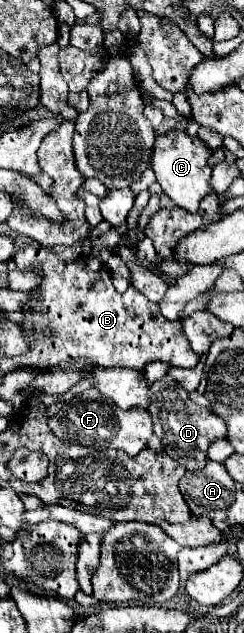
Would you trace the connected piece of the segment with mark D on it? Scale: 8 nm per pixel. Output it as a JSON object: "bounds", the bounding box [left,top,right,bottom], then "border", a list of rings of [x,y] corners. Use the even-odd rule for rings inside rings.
{"bounds":[149,375,227,471],"border":[[[169,375],[163,379],[155,381],[151,385],[151,403],[149,403],[149,413],[153,419],[155,435],[161,437],[165,445],[165,453],[173,457],[177,463],[181,463],[187,471],[197,471],[203,469],[207,463],[207,449],[211,443],[227,439],[227,427],[221,417],[215,417],[211,411],[197,407],[189,397],[187,391]]]}

